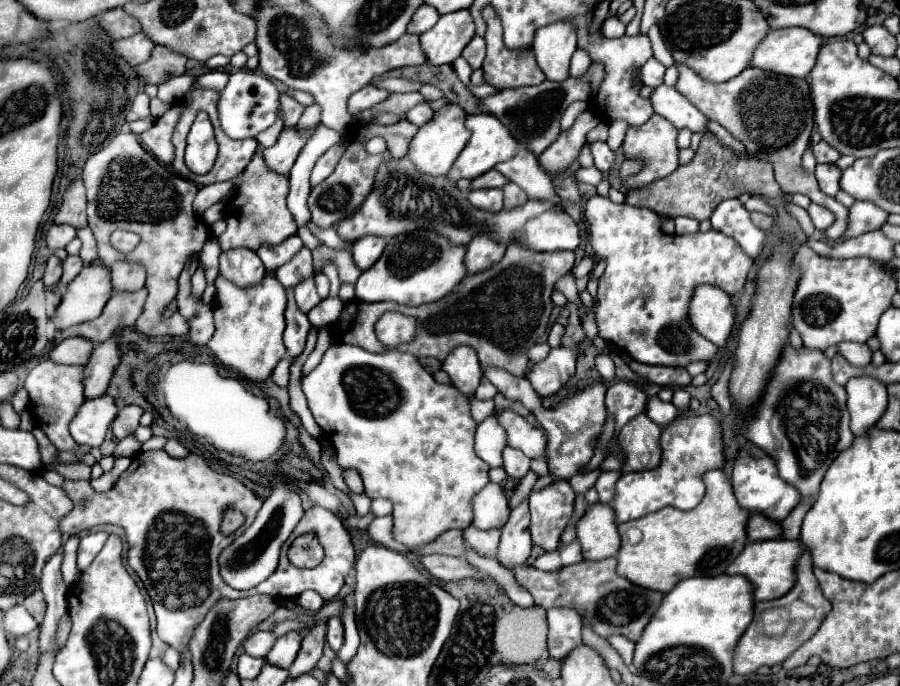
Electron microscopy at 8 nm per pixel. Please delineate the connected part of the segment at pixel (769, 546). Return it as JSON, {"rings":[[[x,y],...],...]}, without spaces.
{"rings":[[[762,540],[762,542],[748,542],[744,550],[736,556],[736,560],[728,566],[726,574],[742,574],[752,584],[754,602],[760,600],[774,600],[780,598],[794,586],[794,564],[804,550],[800,540]]]}

